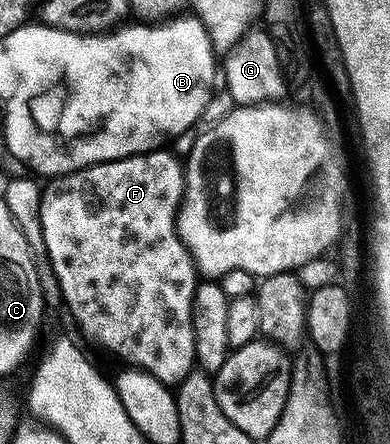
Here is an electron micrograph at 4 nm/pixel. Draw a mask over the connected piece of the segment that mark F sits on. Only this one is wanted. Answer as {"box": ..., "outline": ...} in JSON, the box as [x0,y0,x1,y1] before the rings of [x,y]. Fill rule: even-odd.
{"box":[41,150,197,386],"outline":[[[168,150],[141,152],[133,156],[126,156],[124,160],[107,160],[103,164],[94,164],[67,176],[56,176],[50,181],[51,185],[43,188],[41,198],[41,230],[45,234],[45,250],[51,259],[53,270],[57,274],[57,282],[61,286],[61,294],[66,311],[71,311],[75,324],[91,339],[103,347],[108,348],[115,356],[127,360],[128,365],[141,368],[144,372],[153,374],[163,384],[178,386],[180,382],[196,367],[195,335],[193,334],[193,298],[197,283],[197,269],[191,252],[179,236],[179,206],[183,203],[183,187],[185,186],[185,164]]]}

